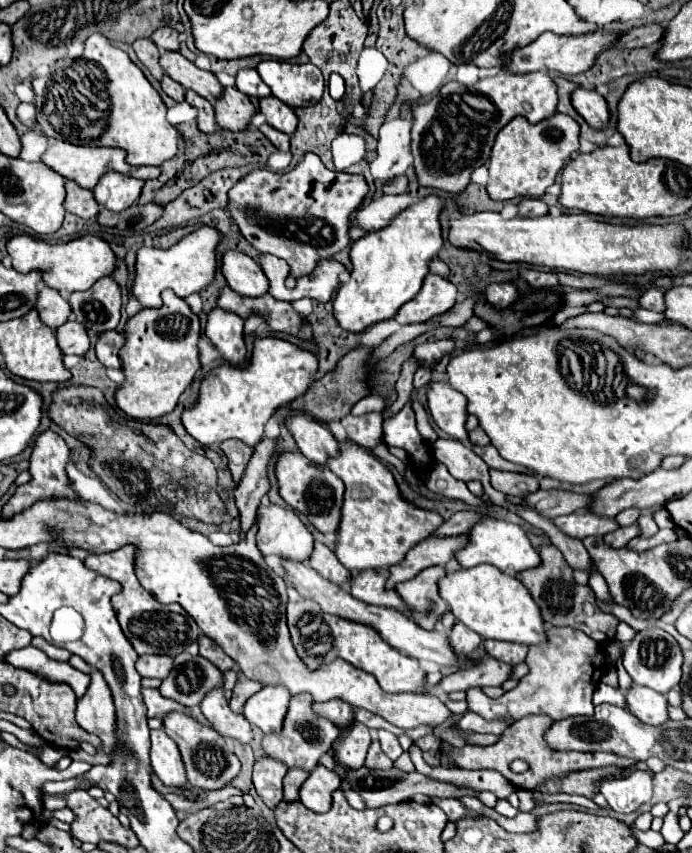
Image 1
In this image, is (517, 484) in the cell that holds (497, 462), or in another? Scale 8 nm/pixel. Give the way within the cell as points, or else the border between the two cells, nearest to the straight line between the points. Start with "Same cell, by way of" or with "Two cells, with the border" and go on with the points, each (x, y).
Two cells, with the border (489, 470), (495, 469), (498, 471), (512, 473), (532, 474)

